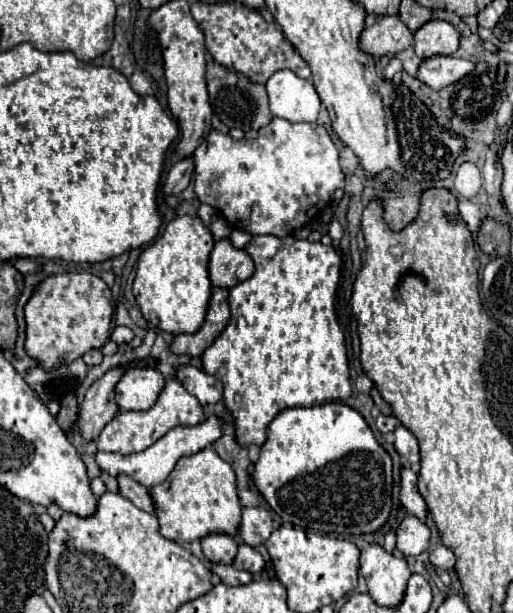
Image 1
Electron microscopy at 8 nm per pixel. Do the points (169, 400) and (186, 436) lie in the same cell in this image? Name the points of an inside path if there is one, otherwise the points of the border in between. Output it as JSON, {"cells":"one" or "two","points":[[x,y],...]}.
{"cells":"two","points":[[106,452],[128,456],[145,451],[173,428],[180,425],[194,426],[201,423],[204,418]]}

